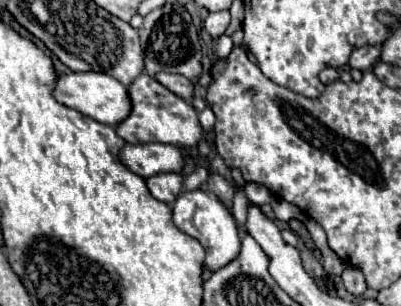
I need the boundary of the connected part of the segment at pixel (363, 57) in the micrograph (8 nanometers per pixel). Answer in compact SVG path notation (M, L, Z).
M365 45L361 49L355 49L349 59L349 65L353 69L361 69L361 71L371 69L375 65L375 61L379 59L381 49L383 49L383 45Z

